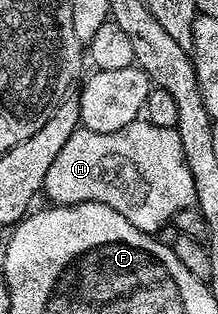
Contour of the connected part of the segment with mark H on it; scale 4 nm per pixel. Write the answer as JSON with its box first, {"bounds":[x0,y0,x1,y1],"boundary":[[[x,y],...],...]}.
{"bounds":[43,119,196,235],"boundary":[[[136,119],[125,125],[125,127],[121,127],[121,129],[107,133],[97,133],[82,127],[78,128],[65,142],[65,146],[63,146],[60,153],[57,154],[55,162],[51,164],[45,177],[43,193],[44,196],[47,195],[52,200],[50,202],[55,205],[80,205],[83,202],[97,202],[103,206],[111,207],[113,211],[124,216],[126,222],[132,223],[133,227],[137,227],[137,229],[143,233],[153,235],[160,232],[159,229],[165,223],[167,225],[169,222],[172,222],[177,212],[195,205],[196,183],[193,181],[193,175],[192,171],[189,169],[188,161],[185,159],[184,144],[181,143],[179,130],[176,129],[176,127],[157,127],[156,124],[151,124],[145,119]]]}

